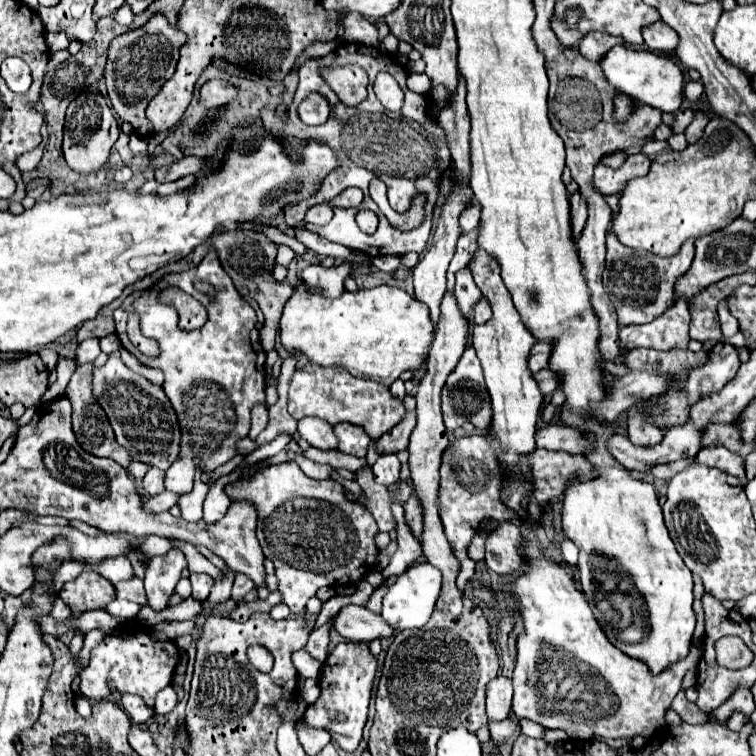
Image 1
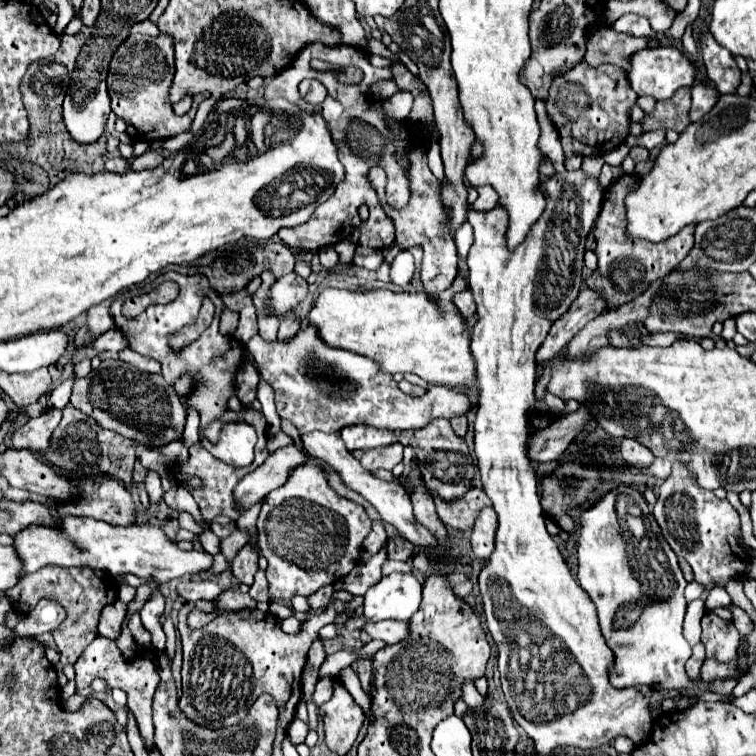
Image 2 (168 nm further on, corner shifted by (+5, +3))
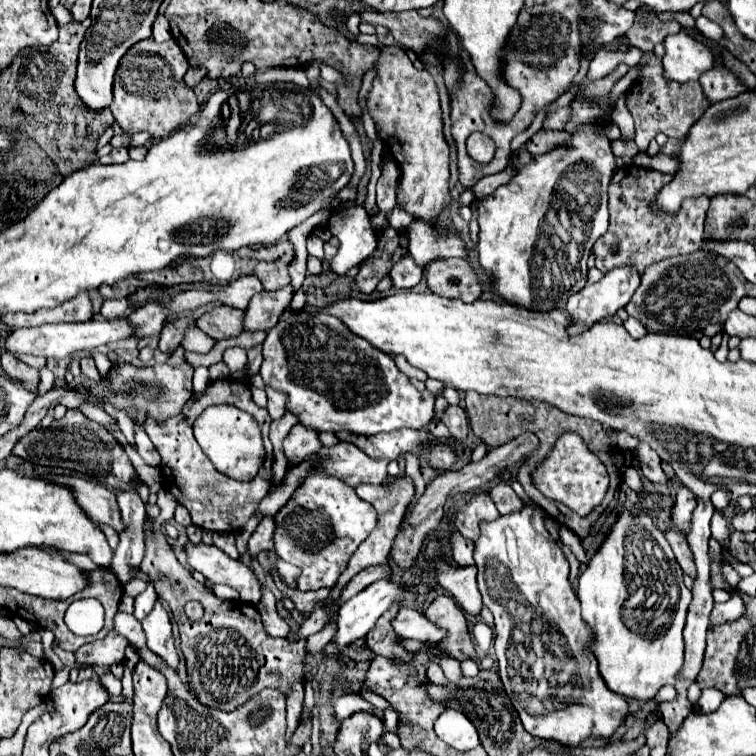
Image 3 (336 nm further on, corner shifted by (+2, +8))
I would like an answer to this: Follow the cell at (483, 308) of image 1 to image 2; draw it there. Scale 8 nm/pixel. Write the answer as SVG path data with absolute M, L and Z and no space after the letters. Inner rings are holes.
M461 291L461 293L455 293L453 295L453 303L455 307L461 311L461 315L471 321L475 317L475 301L473 301L473 295L469 291Z

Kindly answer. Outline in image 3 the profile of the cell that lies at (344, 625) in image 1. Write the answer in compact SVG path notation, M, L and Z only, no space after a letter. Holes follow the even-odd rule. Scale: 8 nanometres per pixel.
M400 608L392 620L392 628L402 638L414 638L420 642L438 642L444 638L444 630L434 626L424 614L414 608Z

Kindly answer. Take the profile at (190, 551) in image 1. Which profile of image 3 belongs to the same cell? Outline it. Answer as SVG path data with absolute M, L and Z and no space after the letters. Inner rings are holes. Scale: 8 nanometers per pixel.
M108 427L107 430L111 432L111 434L114 436L114 438L116 438L116 440L118 440L118 442L120 442L120 444L122 444L122 447L124 448L126 454L128 454L128 457L132 462L137 474L143 483L148 486L150 492L157 493L162 487L160 471L145 464L137 450L130 445L120 430L110 427Z

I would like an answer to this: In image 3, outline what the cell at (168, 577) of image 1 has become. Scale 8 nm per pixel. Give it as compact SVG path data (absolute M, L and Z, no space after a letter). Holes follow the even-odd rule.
M156 602L152 612L142 620L142 628L148 638L148 642L146 642L148 648L152 652L156 652L158 656L162 656L168 662L168 666L176 668L178 652L176 652L174 638L172 638L172 624L170 624L168 612L162 608L160 602Z

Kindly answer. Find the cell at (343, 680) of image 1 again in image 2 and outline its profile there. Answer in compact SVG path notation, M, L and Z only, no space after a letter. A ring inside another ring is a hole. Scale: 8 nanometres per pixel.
M343 683L335 685L333 697L319 707L325 725L325 743L337 755L347 755L365 721L361 707L353 701Z

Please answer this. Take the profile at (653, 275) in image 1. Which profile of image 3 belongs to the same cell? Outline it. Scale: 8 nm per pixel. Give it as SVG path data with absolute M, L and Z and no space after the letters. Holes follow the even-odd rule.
M636 164L622 166L614 172L608 186L608 208L610 208L610 226L604 236L600 236L592 248L596 254L596 268L600 272L610 272L620 266L636 266L642 276L648 266L670 256L692 254L702 246L704 220L708 212L708 198L686 200L682 210L674 218L654 218L652 200L656 198L658 188L670 182L672 174L662 174L656 170L640 168Z

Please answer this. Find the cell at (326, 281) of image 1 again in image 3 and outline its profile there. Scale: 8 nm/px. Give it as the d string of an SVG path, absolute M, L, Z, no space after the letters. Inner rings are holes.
M292 284L280 288L280 290L262 290L252 298L246 318L244 318L244 328L246 330L270 330L276 326L284 310L290 308L290 302L294 298L294 288Z

